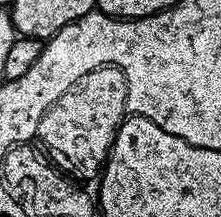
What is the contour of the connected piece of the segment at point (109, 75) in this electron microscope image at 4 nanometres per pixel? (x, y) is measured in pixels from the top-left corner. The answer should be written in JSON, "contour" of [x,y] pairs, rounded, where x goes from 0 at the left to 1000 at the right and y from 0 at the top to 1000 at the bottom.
{"contour":[[[471,300],[398,332],[362,387],[262,452],[176,562],[172,618],[190,645],[199,636],[222,733],[321,816],[362,829],[439,816],[466,779],[548,548],[575,521],[575,475],[579,382],[543,313]]]}

